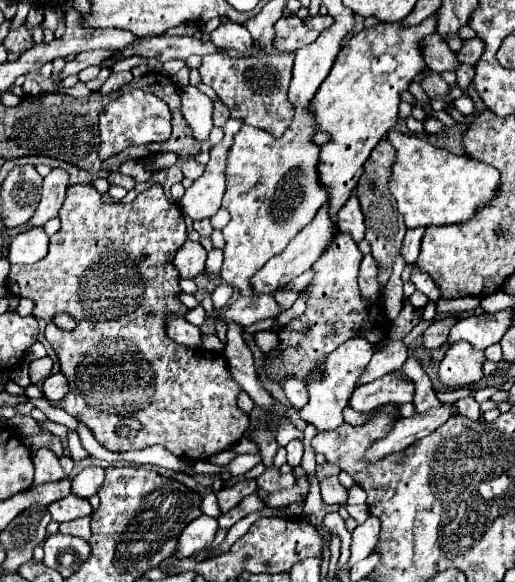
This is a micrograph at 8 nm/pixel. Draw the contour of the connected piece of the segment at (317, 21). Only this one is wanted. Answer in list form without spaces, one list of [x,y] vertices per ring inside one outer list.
[[[313,16],[313,18],[305,18],[305,24],[307,24],[307,28],[313,28],[313,30],[317,30],[317,32],[323,32],[325,28],[329,28],[329,26],[333,26],[333,18],[331,16]]]

